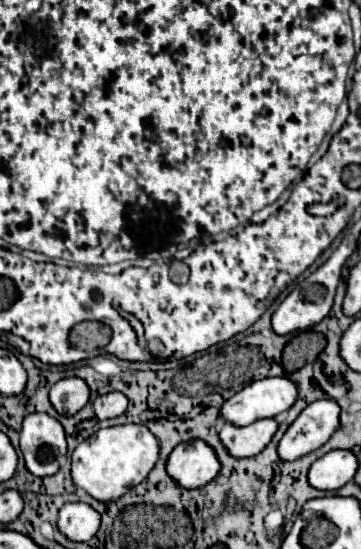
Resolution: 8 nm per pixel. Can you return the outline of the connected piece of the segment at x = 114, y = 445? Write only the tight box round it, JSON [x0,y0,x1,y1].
[71,424,159,502]

